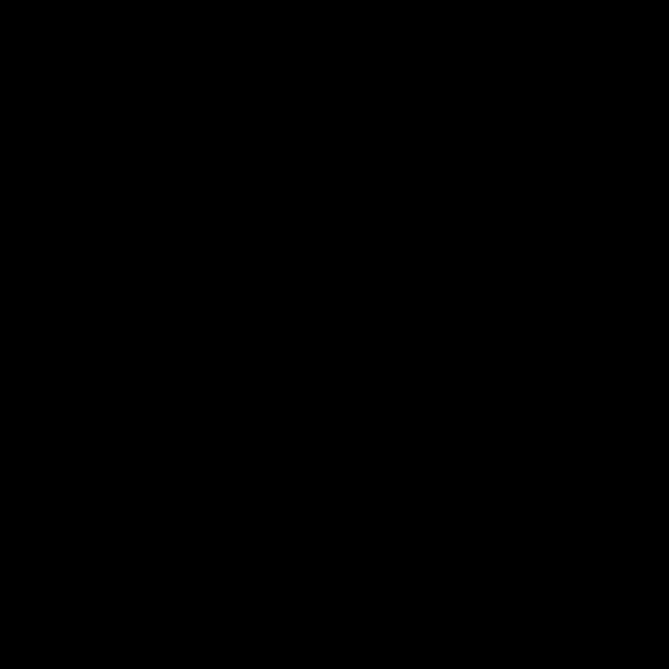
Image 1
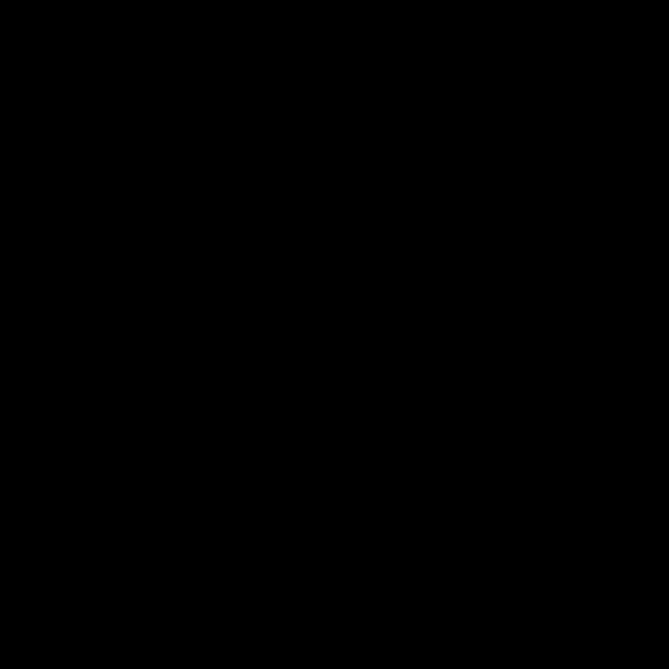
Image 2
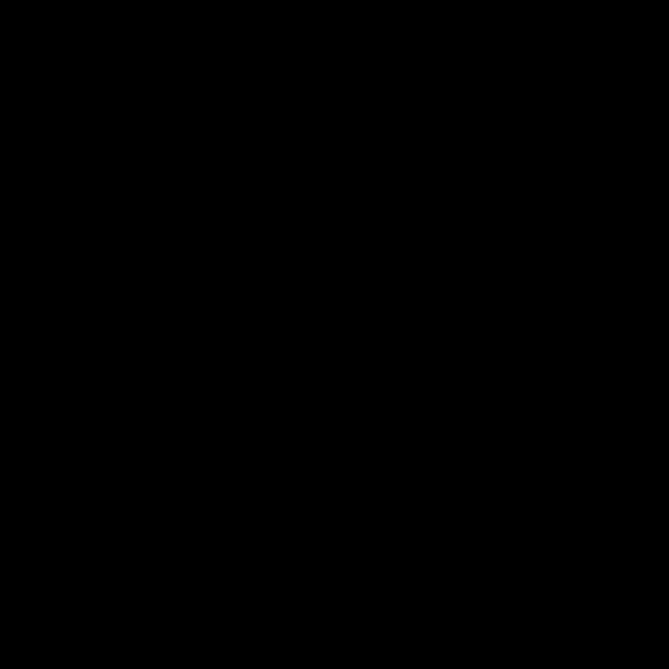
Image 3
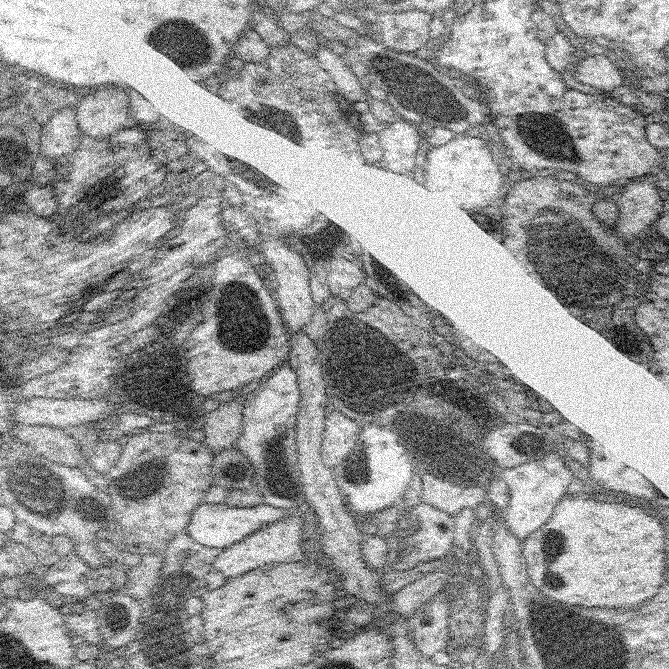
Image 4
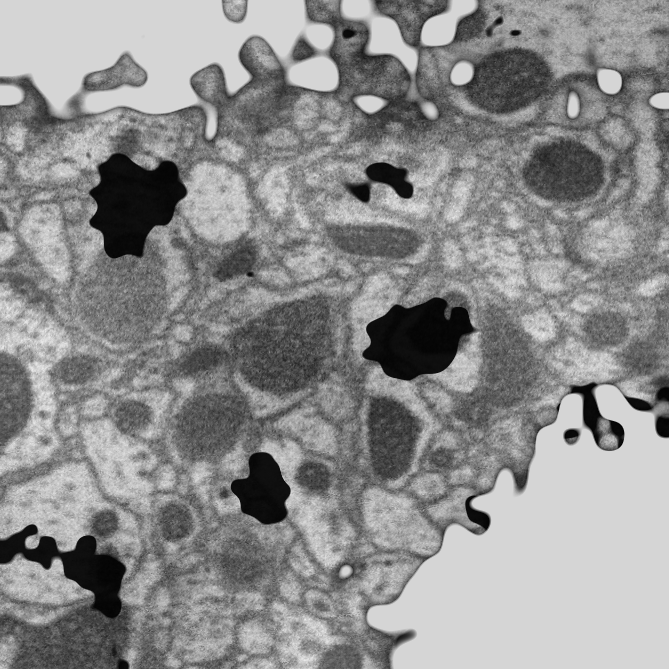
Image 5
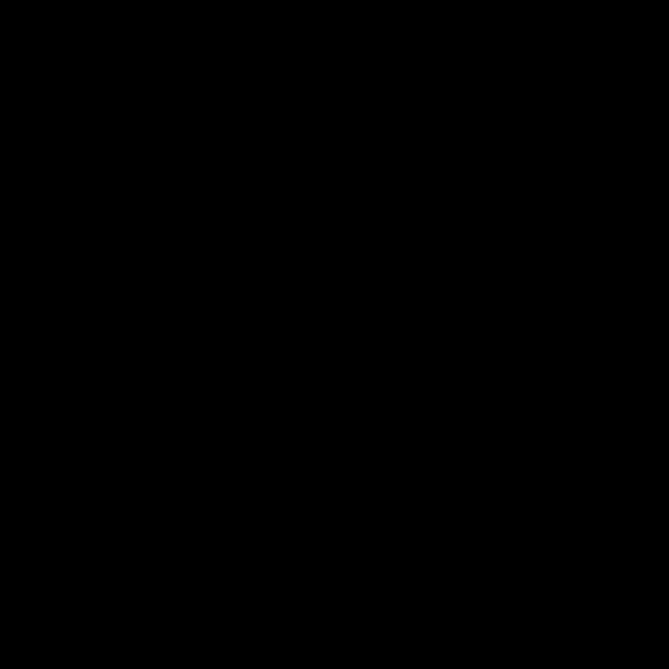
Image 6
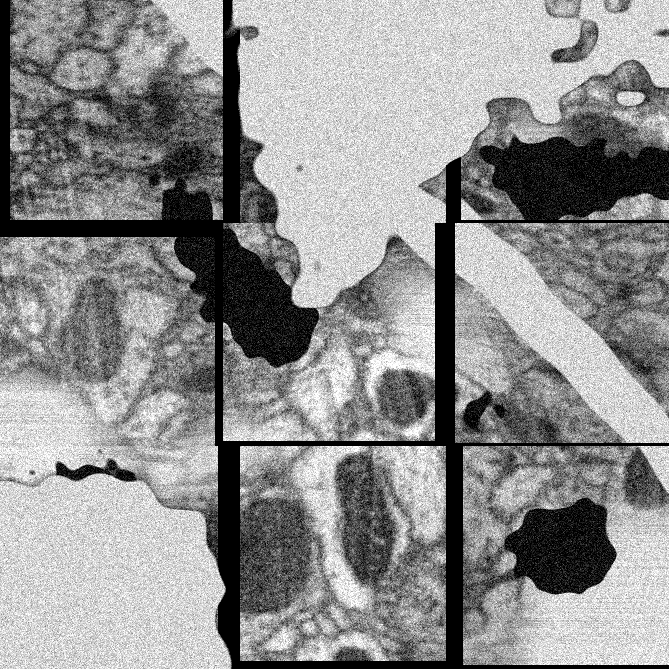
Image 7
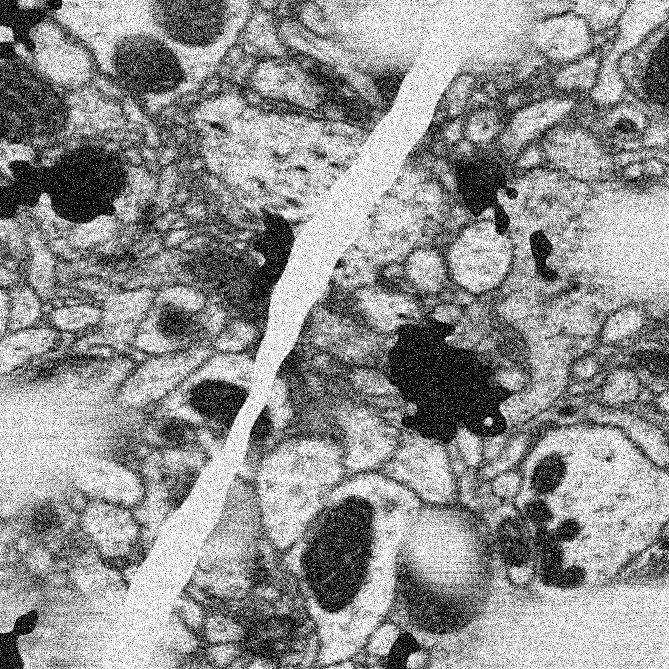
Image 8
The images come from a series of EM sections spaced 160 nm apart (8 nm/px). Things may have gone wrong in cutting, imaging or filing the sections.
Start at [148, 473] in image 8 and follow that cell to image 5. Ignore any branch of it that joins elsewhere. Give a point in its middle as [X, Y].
[427, 486]

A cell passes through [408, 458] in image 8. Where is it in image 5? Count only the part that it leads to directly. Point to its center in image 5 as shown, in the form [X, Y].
[317, 434]

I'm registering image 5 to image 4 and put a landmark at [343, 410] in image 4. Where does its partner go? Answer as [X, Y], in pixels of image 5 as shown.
[311, 393]

